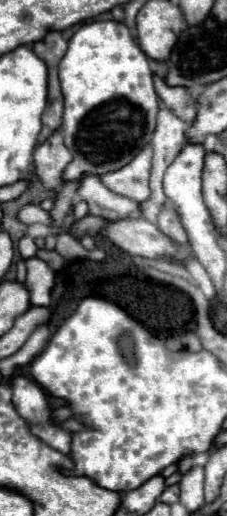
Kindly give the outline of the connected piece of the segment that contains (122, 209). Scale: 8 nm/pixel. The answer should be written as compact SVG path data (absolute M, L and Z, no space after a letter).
M84 176L78 196L88 204L88 214L92 216L102 216L108 220L142 218L142 208L138 202L110 192L98 176Z

